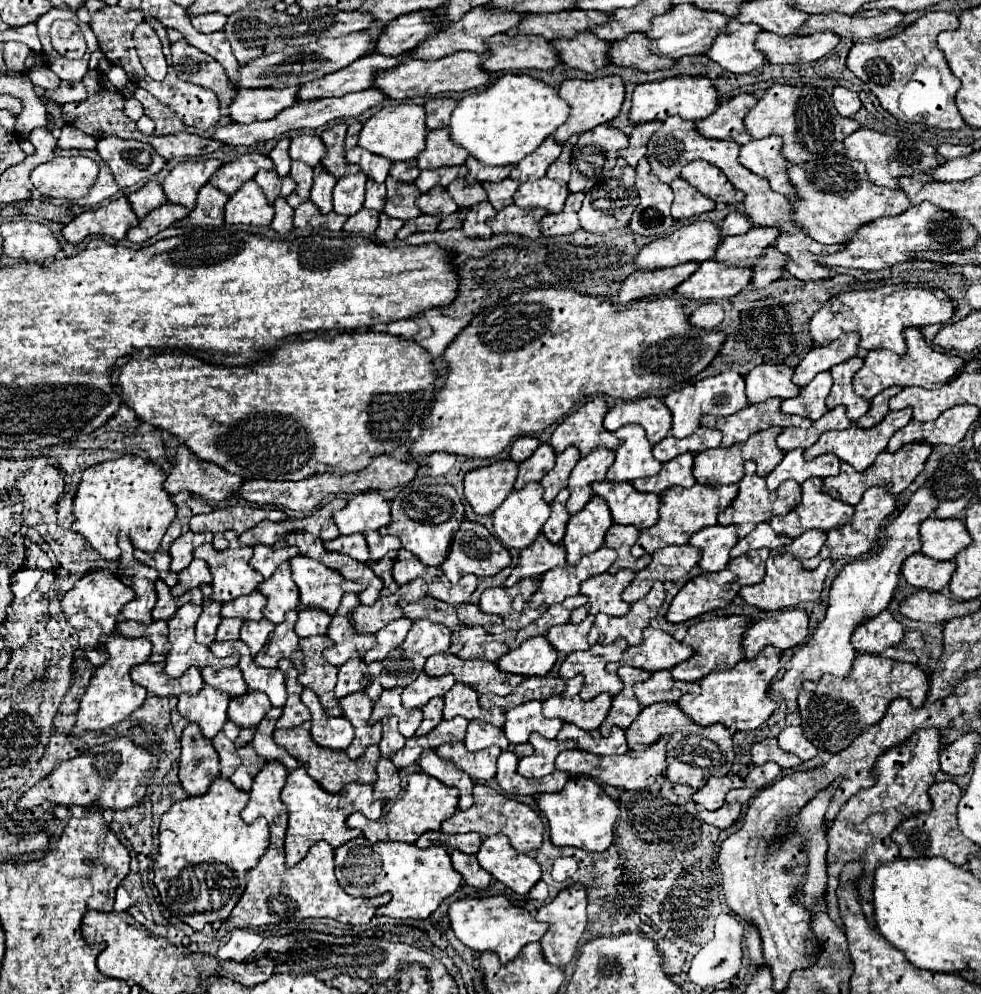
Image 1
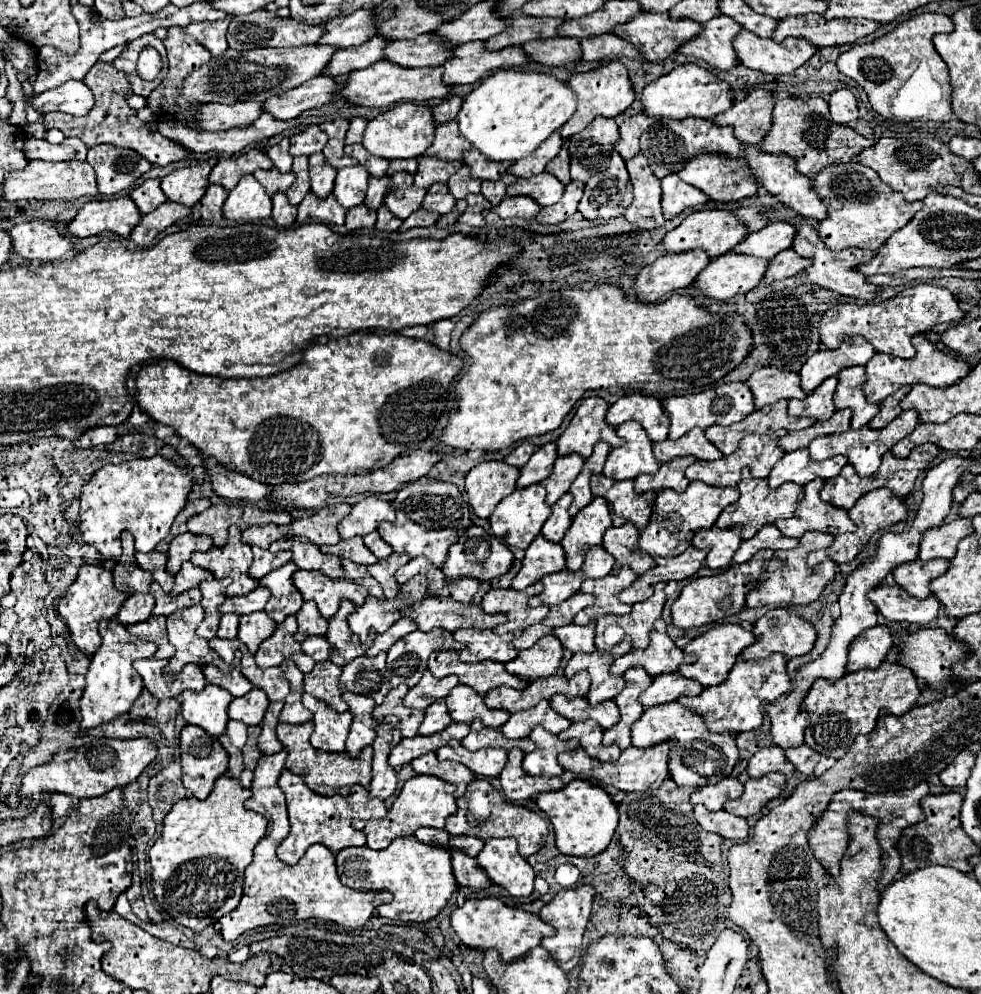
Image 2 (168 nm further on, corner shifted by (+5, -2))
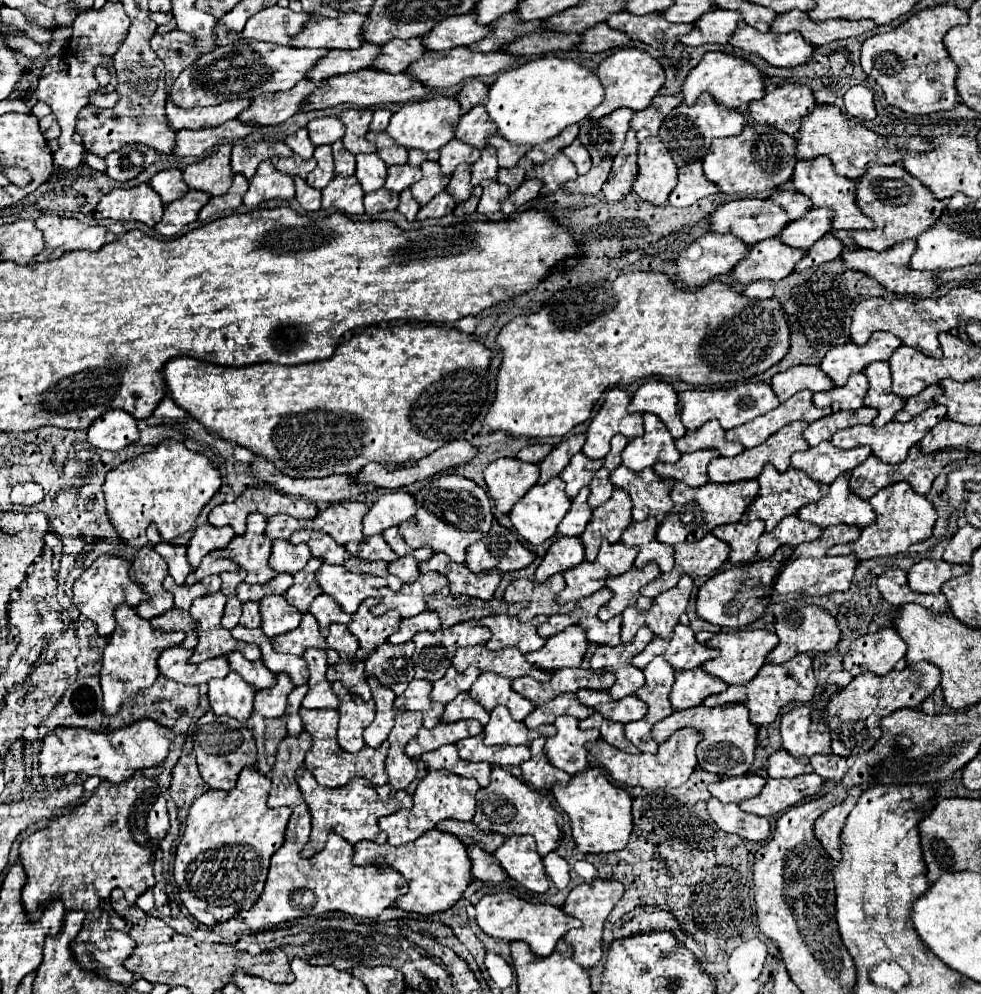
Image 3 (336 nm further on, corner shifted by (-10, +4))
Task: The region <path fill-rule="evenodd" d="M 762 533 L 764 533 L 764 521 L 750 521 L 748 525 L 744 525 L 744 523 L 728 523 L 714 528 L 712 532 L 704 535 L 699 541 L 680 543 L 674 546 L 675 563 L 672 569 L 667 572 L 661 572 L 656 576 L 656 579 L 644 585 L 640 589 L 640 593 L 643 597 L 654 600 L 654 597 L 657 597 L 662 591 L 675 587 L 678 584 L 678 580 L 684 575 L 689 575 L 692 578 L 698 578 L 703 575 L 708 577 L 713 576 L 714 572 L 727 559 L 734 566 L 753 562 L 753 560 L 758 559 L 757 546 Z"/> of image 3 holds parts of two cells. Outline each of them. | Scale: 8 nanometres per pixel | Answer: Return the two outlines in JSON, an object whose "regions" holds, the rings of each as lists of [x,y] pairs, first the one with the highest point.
{"regions":[[[[750,521],[748,525],[728,523],[712,531],[712,535],[726,541],[730,546],[728,559],[734,566],[758,559],[757,546],[762,533],[764,533],[764,521]]],[[[712,532],[707,533],[699,541],[680,543],[674,546],[675,563],[672,569],[661,572],[656,579],[640,589],[643,597],[653,599],[664,590],[672,589],[684,575],[692,578],[713,576],[727,561],[730,546],[726,541],[717,539]]]]}

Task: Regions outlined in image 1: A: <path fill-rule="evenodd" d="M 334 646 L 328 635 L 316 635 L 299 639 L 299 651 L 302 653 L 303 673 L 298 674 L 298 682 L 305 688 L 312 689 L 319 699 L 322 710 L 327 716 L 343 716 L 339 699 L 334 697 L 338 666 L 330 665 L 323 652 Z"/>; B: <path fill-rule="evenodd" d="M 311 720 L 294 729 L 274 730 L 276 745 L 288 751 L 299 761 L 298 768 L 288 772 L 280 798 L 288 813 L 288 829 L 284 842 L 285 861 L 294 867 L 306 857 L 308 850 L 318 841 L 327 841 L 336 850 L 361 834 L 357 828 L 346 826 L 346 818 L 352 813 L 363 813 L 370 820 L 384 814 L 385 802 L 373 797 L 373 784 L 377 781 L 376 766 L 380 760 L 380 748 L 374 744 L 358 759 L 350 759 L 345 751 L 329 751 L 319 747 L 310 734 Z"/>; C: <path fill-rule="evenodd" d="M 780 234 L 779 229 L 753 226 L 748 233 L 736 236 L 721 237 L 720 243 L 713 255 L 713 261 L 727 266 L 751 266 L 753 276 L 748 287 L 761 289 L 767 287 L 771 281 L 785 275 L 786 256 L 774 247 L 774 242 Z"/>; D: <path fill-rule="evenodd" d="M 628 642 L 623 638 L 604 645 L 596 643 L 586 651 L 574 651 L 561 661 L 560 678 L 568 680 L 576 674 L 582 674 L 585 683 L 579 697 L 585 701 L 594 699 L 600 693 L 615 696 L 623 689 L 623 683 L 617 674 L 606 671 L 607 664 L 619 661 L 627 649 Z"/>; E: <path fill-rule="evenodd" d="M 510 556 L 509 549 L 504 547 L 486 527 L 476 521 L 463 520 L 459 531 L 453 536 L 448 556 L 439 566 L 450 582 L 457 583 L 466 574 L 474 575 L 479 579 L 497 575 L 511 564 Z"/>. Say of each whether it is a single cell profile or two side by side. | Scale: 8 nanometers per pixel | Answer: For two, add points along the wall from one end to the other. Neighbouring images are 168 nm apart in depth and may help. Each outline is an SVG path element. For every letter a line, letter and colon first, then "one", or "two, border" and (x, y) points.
A: one
B: two, border (299, 765), (301, 764), (327, 792), (336, 793), (346, 783), (352, 781), (372, 784)
C: two, border (772, 246), (767, 247), (751, 266)
D: one
E: one

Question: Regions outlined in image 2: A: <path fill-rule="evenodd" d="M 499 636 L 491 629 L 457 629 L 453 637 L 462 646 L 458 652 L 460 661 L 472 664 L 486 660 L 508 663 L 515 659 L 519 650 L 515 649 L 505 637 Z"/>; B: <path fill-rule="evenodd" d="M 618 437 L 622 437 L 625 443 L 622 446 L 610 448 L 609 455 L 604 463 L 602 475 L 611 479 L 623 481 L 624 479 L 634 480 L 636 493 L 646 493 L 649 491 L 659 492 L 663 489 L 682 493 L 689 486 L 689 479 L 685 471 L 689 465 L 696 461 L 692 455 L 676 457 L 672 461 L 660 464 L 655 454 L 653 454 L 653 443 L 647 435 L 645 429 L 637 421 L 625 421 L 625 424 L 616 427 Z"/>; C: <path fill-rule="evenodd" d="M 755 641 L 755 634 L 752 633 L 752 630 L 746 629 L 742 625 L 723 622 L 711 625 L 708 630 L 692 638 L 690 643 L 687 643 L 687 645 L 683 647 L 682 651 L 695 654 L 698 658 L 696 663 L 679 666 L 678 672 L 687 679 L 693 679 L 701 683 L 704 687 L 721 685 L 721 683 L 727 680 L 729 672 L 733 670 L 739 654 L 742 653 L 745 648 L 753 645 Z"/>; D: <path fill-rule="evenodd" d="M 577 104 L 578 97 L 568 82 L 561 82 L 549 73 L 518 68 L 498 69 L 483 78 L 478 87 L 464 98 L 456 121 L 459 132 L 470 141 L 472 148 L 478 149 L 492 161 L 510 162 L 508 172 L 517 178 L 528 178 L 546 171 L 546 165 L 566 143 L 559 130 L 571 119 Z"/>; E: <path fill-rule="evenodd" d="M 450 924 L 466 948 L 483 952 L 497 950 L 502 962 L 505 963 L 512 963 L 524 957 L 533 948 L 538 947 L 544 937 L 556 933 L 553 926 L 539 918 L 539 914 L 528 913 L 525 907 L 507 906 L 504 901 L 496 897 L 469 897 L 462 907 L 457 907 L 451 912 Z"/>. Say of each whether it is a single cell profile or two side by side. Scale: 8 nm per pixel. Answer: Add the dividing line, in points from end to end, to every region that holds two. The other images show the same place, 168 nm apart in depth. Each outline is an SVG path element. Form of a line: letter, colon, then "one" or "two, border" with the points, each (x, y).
A: one
B: two, border (660, 464), (653, 473), (641, 473), (634, 480)
C: one
D: two, border (558, 133), (552, 133), (533, 152), (511, 163)
E: one

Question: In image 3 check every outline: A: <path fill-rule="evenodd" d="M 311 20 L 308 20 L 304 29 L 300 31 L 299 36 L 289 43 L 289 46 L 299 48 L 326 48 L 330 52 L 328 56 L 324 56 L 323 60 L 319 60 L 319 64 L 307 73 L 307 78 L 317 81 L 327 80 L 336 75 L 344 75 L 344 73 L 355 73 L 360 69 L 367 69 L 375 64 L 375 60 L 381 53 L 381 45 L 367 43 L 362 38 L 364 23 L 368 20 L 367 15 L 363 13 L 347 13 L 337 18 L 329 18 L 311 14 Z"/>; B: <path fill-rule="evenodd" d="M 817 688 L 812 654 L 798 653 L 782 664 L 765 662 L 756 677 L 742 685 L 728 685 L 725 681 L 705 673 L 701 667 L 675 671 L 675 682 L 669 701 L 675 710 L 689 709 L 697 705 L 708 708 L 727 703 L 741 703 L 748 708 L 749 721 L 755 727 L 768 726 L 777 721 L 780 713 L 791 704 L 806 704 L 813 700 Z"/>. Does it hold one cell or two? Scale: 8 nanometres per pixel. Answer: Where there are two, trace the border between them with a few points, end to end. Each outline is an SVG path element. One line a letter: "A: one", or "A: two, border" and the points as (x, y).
A: two, border (365, 42), (357, 48), (336, 48), (330, 51)
B: two, border (729, 685), (721, 692), (706, 696), (701, 703)

